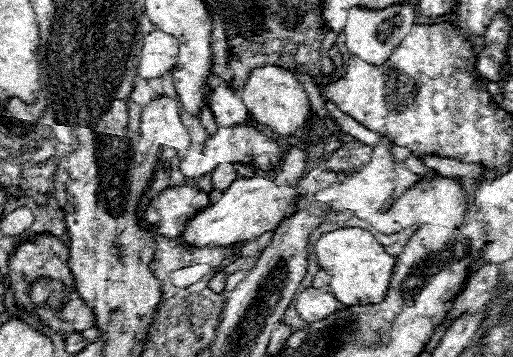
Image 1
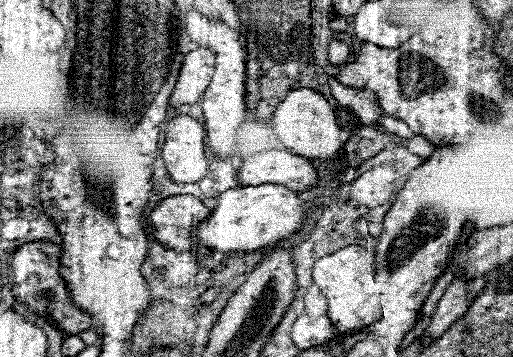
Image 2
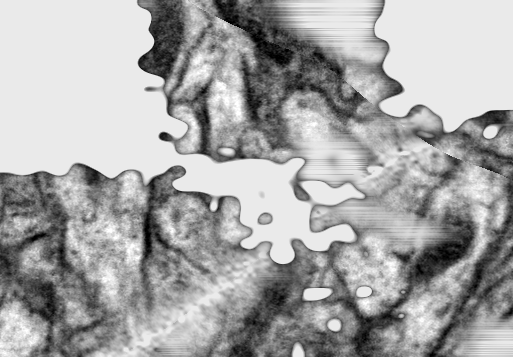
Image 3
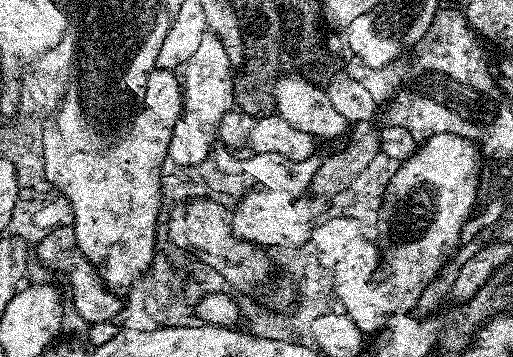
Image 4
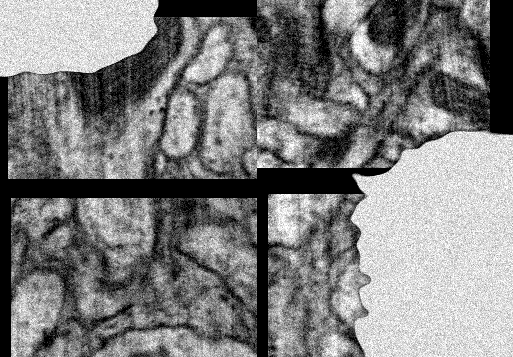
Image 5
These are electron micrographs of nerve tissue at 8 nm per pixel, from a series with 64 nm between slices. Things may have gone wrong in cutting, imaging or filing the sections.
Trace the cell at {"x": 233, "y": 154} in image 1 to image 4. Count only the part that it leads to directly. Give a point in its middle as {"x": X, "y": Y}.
{"x": 271, "y": 135}

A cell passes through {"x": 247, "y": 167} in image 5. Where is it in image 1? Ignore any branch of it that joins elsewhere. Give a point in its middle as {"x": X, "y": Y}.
{"x": 227, "y": 107}

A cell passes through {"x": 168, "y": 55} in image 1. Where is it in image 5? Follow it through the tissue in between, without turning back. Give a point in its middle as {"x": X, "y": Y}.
{"x": 214, "y": 53}

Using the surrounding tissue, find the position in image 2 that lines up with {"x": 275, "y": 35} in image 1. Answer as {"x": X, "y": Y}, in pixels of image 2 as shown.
{"x": 296, "y": 57}

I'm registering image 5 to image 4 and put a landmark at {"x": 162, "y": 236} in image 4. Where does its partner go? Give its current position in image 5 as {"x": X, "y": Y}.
{"x": 165, "y": 243}

